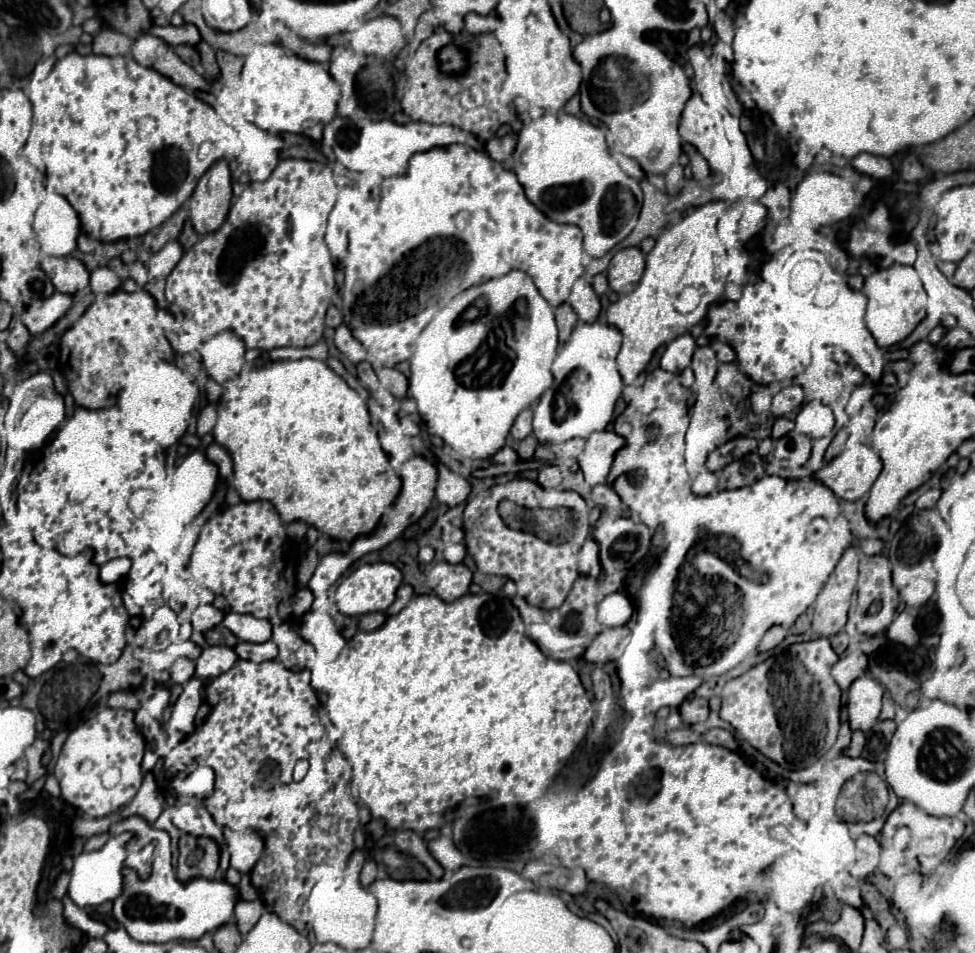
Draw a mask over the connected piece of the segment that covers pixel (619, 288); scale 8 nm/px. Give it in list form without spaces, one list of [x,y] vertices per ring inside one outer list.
[[[623,248],[609,262],[607,270],[609,286],[617,294],[627,294],[637,286],[637,282],[643,276],[643,270],[645,270],[645,254],[641,252],[641,248]]]

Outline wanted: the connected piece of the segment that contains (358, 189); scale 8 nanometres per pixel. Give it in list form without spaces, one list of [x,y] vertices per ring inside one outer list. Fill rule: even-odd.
[[[451,144],[449,148],[431,148],[429,152],[417,152],[417,154],[411,156],[407,172],[401,174],[401,176],[385,178],[385,176],[379,176],[375,172],[355,172],[355,170],[345,168],[337,160],[337,156],[335,156],[334,162],[330,164],[330,168],[336,177],[339,192],[349,190],[351,196],[353,196],[353,200],[351,200],[353,202],[353,210],[351,210],[353,214],[347,216],[347,222],[343,226],[345,232],[347,232],[347,254],[345,254],[345,268],[343,268],[345,282],[343,282],[343,288],[341,288],[343,320],[351,328],[353,336],[365,346],[365,350],[385,366],[395,366],[399,362],[409,360],[411,354],[413,354],[413,344],[415,344],[415,338],[391,338],[391,328],[393,328],[391,322],[395,322],[399,330],[403,330],[407,334],[415,334],[415,330],[419,330],[419,326],[423,326],[423,322],[405,322],[405,320],[431,320],[435,316],[435,312],[439,310],[441,302],[443,302],[443,298],[439,298],[439,284],[443,284],[445,280],[447,280],[447,288],[451,288],[453,278],[457,282],[457,276],[459,276],[459,288],[453,290],[453,292],[459,294],[459,292],[463,292],[463,290],[467,290],[471,286],[477,286],[477,284],[485,282],[485,280],[501,278],[511,270],[521,270],[521,272],[525,272],[525,274],[529,274],[533,278],[533,282],[539,288],[539,292],[543,294],[543,298],[553,308],[557,308],[559,304],[563,304],[569,298],[573,282],[583,274],[583,264],[581,264],[581,258],[583,258],[583,234],[581,234],[581,230],[575,224],[557,224],[557,222],[549,220],[539,208],[535,208],[527,200],[525,190],[521,188],[515,172],[505,170],[499,162],[491,160],[483,150],[475,150],[469,144]]]

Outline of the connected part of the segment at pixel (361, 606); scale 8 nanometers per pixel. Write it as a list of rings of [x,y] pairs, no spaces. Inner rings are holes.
[[[389,562],[363,564],[339,582],[339,586],[335,590],[335,602],[339,606],[339,612],[347,614],[347,616],[385,612],[393,604],[395,592],[399,586],[401,586],[401,570],[395,564],[389,564]]]

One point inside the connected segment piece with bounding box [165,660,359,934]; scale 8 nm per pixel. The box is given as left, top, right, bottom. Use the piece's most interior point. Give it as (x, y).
(268, 718)

